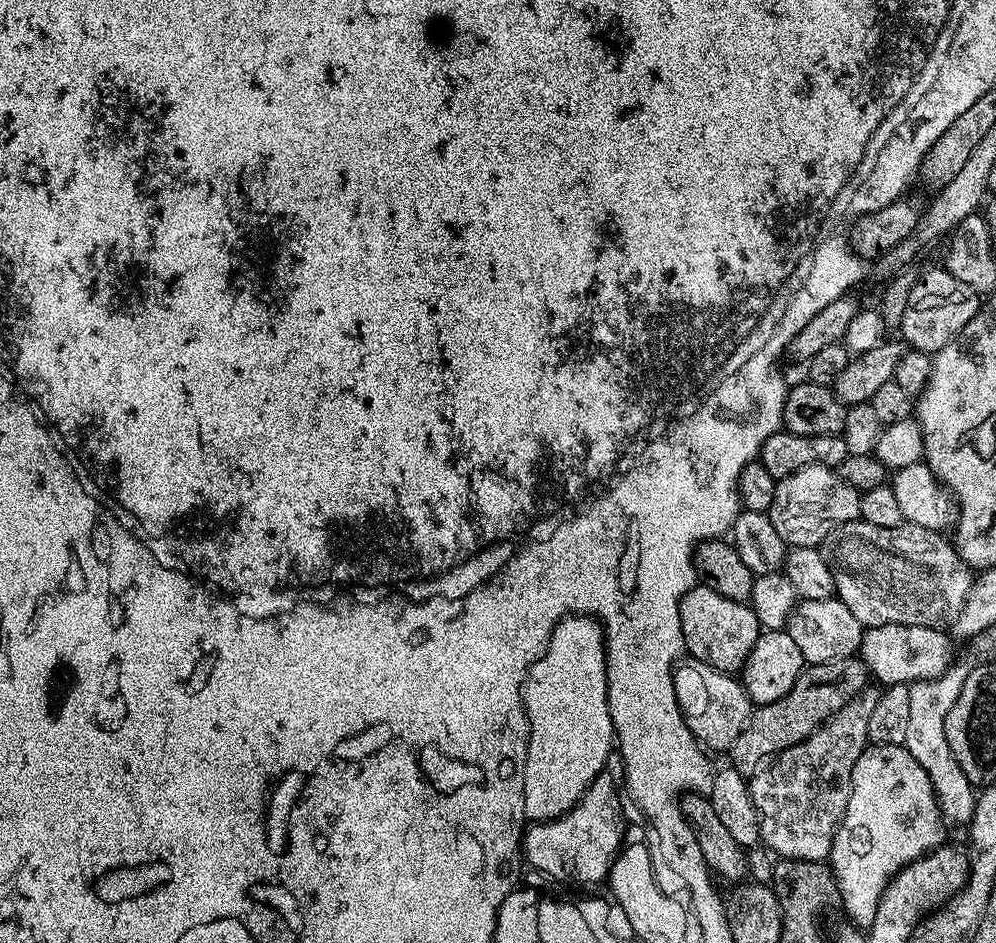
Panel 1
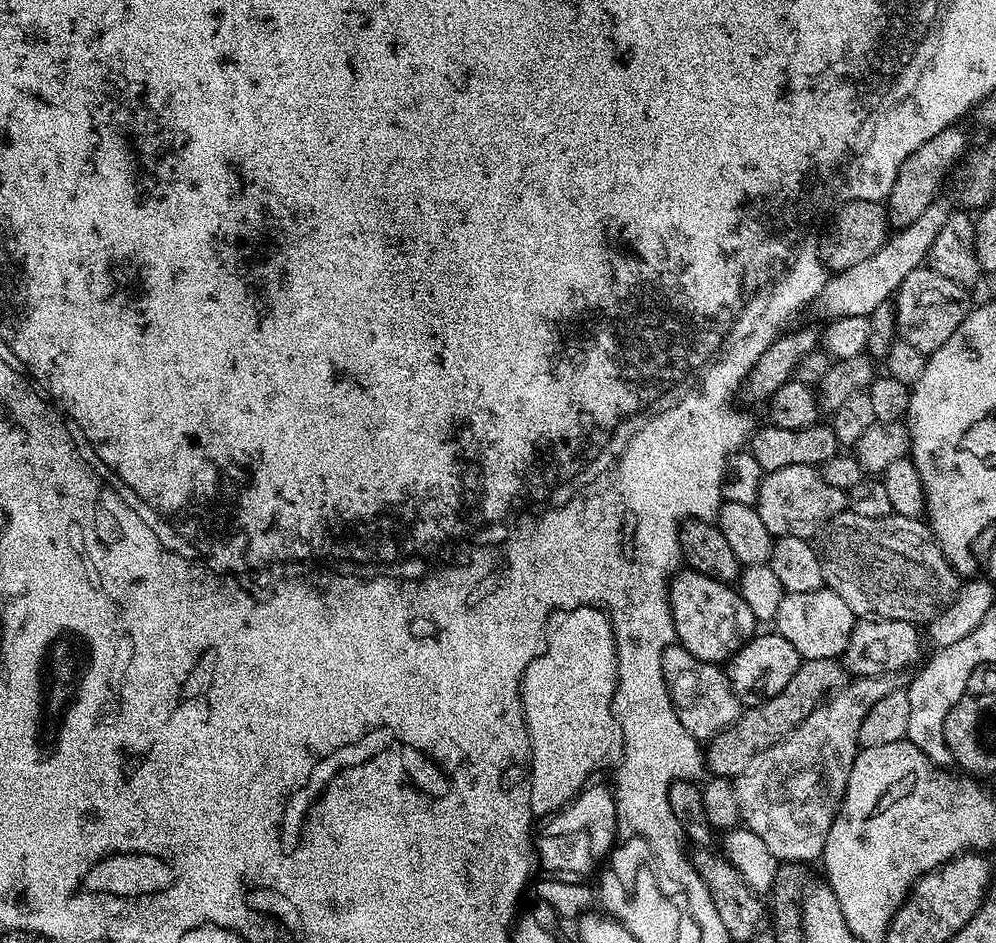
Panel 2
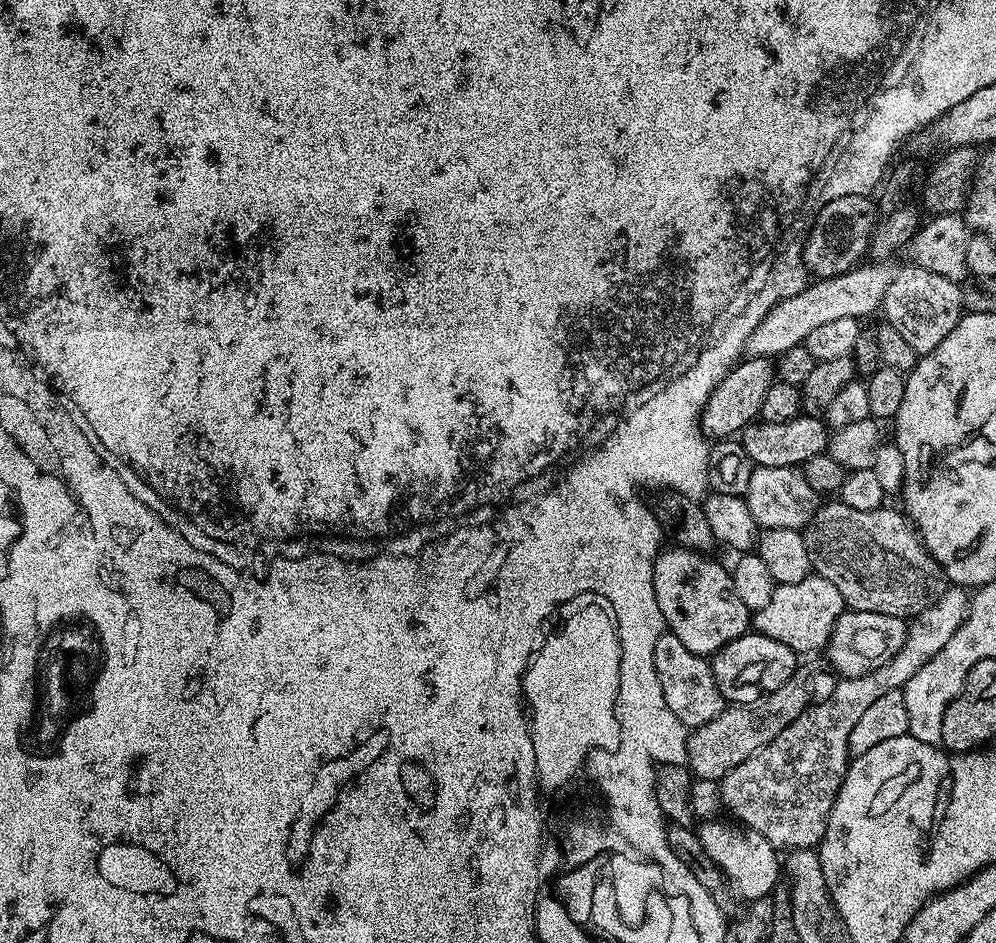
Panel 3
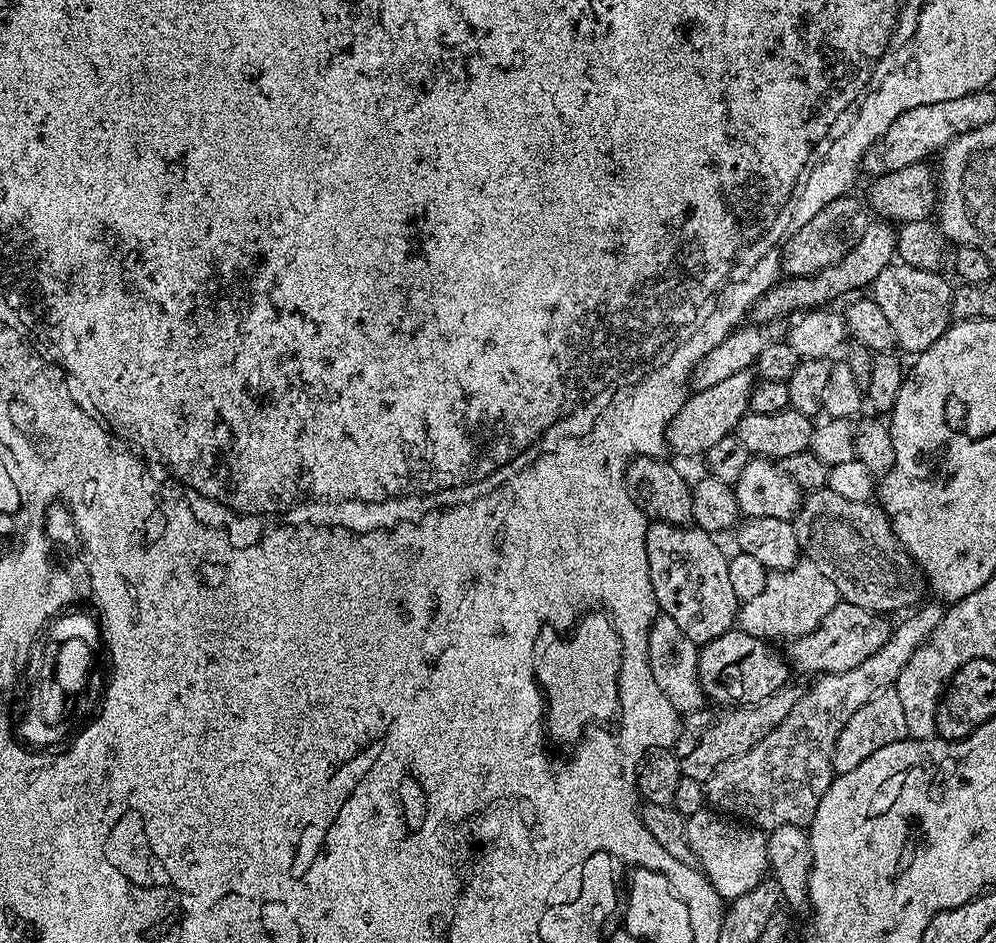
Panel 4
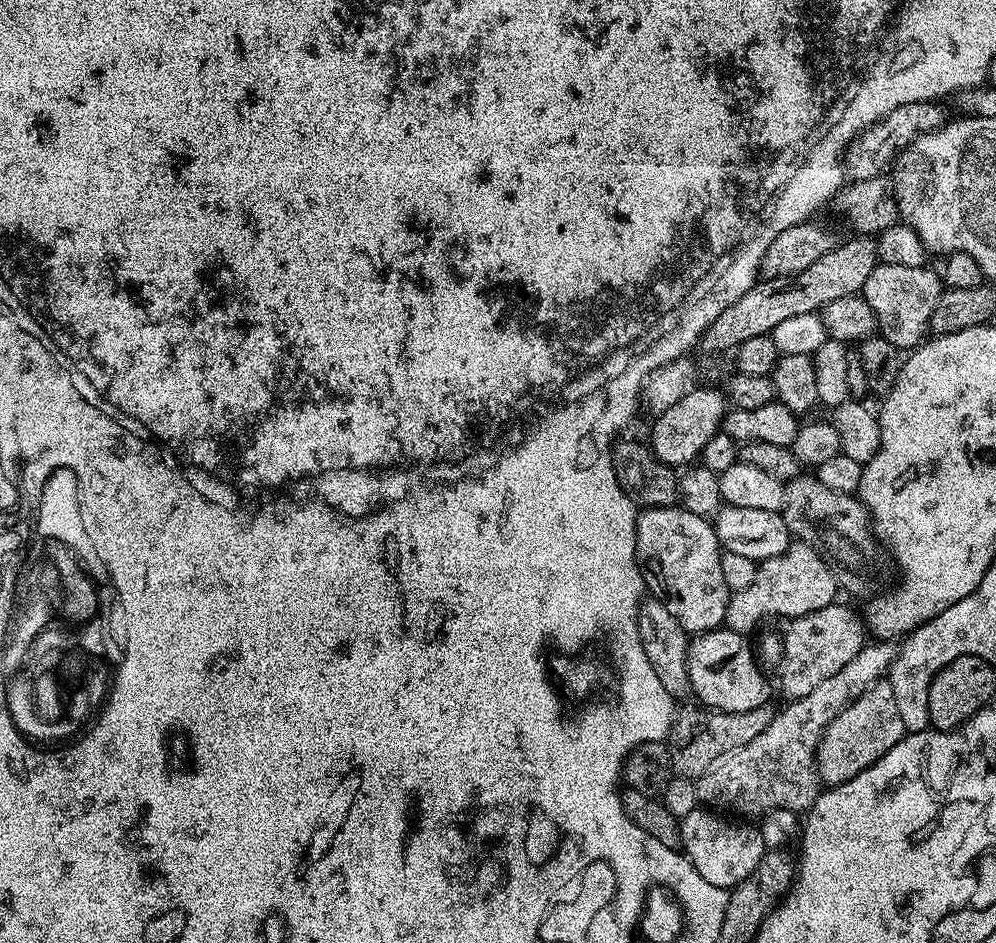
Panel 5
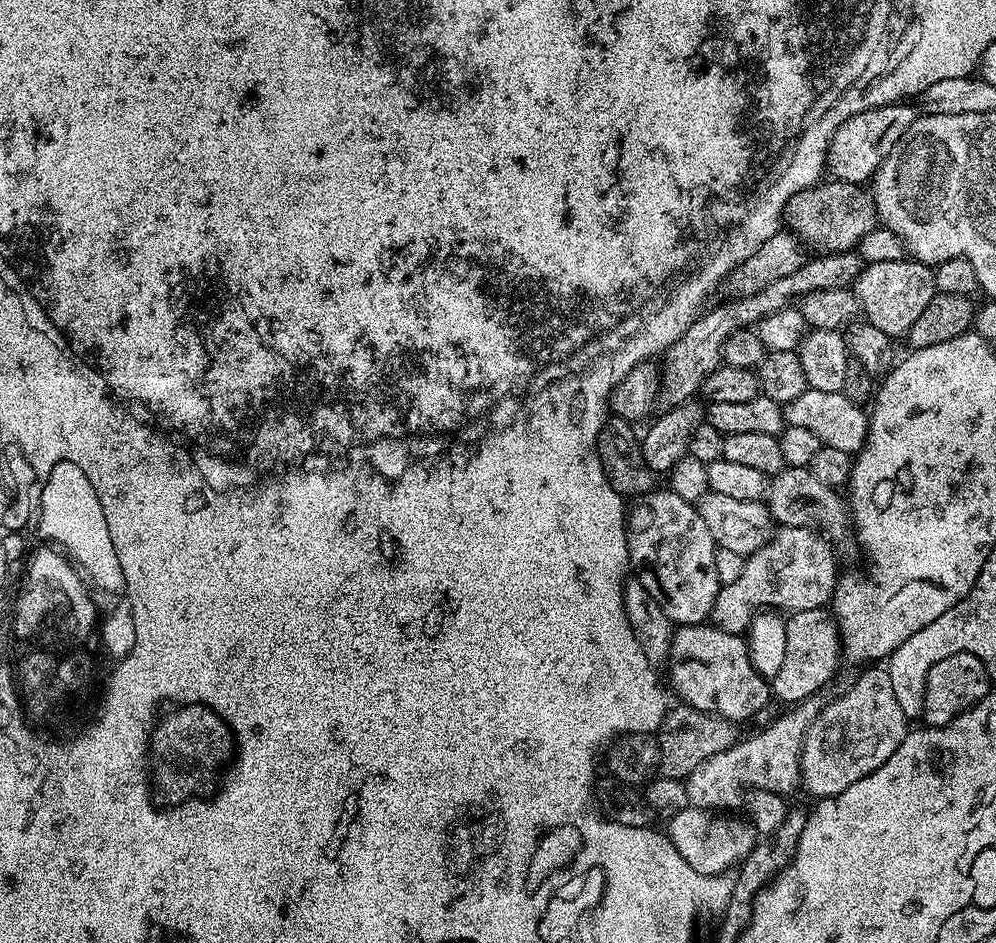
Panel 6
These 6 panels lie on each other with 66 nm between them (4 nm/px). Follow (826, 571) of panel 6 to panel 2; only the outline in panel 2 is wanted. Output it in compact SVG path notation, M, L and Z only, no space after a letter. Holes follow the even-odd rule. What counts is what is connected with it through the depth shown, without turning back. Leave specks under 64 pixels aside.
M825 586L809 592L790 592L782 598L782 606L778 606L778 614L774 621L775 631L794 650L798 650L801 661L834 660L843 657L848 648L852 627L858 622L853 616L850 606L838 598L832 589Z

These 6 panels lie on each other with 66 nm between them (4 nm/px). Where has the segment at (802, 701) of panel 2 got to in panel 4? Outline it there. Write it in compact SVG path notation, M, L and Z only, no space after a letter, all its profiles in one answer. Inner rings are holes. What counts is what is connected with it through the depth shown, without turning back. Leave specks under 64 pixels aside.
M785 686L779 688L770 698L766 698L760 704L745 704L743 706L705 706L698 712L689 712L683 717L680 725L680 734L676 737L674 751L680 759L681 776L689 776L695 780L704 782L718 766L722 766L732 756L746 754L774 726L778 726L794 710L794 706L800 701L801 689Z

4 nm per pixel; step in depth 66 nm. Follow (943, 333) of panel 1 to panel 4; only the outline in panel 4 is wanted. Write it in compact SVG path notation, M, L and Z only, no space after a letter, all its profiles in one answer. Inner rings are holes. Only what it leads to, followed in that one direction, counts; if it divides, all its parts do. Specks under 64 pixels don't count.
M893 262L874 278L870 285L870 298L878 302L882 315L890 321L890 327L894 329L899 351L919 354L926 351L948 328L952 317L953 285L944 281L945 277L938 272L918 270L909 264Z

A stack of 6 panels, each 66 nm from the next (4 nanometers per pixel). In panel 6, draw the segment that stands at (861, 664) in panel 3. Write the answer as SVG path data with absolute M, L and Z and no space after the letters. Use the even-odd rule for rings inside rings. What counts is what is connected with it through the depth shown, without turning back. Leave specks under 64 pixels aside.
M827 607L793 612L783 621L786 652L778 674L770 680L770 692L784 703L784 706L801 704L806 698L817 695L828 684L828 679L842 664L840 629Z

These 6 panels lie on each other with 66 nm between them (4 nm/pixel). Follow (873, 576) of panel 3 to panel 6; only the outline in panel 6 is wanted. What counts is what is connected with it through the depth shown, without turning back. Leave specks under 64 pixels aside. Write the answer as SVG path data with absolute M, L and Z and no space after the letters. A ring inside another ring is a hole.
M785 467L766 484L766 503L773 521L785 528L811 528L825 537L849 535L850 509L848 501L837 489L814 478L811 467Z

